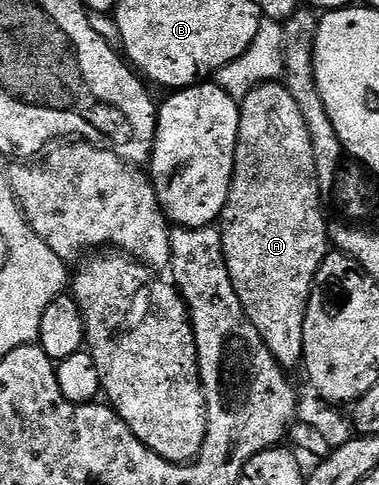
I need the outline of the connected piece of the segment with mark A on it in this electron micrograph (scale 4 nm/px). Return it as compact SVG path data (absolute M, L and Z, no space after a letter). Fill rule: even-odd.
M282 82L263 83L254 87L239 103L239 128L237 129L237 149L235 150L235 168L231 174L231 188L223 206L223 213L217 226L223 234L223 256L227 262L227 272L231 278L233 289L241 301L247 314L247 320L257 329L261 341L273 353L275 360L284 369L299 367L303 361L303 321L307 311L307 299L311 295L311 286L315 275L323 263L323 258L329 254L329 223L323 220L323 211L319 208L321 196L315 180L315 158L309 137L309 129L305 125L305 117L301 117L301 109L297 109L297 101L293 101L293 93Z

